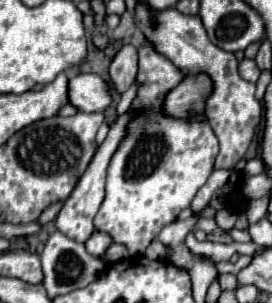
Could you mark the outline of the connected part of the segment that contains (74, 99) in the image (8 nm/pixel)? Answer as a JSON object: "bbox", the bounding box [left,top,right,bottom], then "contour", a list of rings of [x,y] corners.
{"bbox":[67,73,111,113],"contour":[[[85,73],[85,75],[71,77],[67,97],[69,97],[69,103],[75,109],[85,111],[85,113],[105,111],[111,103],[107,83],[95,73]]]}

